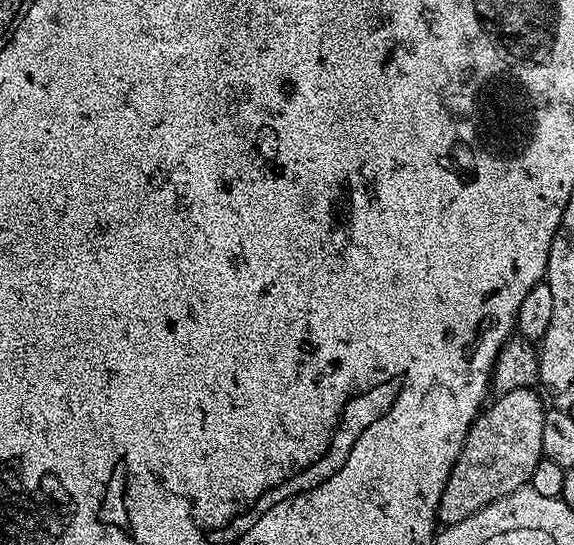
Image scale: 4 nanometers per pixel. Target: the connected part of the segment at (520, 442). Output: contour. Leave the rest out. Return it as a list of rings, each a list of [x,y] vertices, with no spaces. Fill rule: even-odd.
[[[535,387],[519,388],[499,393],[476,417],[475,422],[464,439],[462,450],[454,462],[454,470],[450,470],[450,478],[446,478],[446,490],[442,490],[442,498],[438,502],[436,519],[441,525],[457,524],[470,518],[470,514],[478,514],[486,506],[490,506],[498,498],[510,495],[525,487],[534,474],[534,466],[543,457],[542,422],[546,405],[540,401]]]

